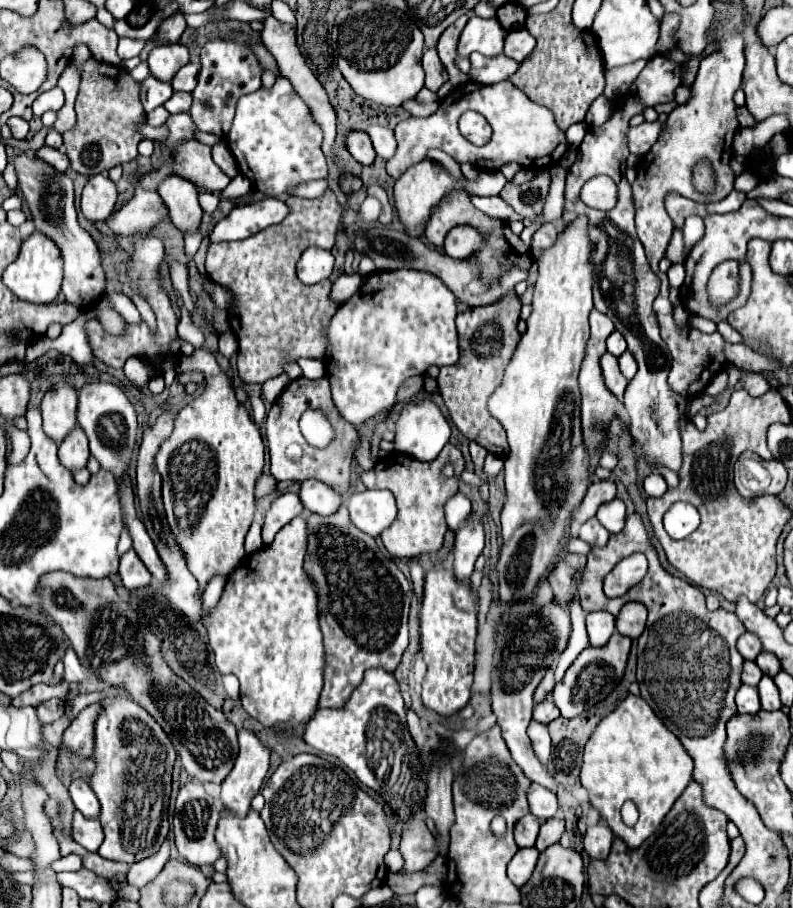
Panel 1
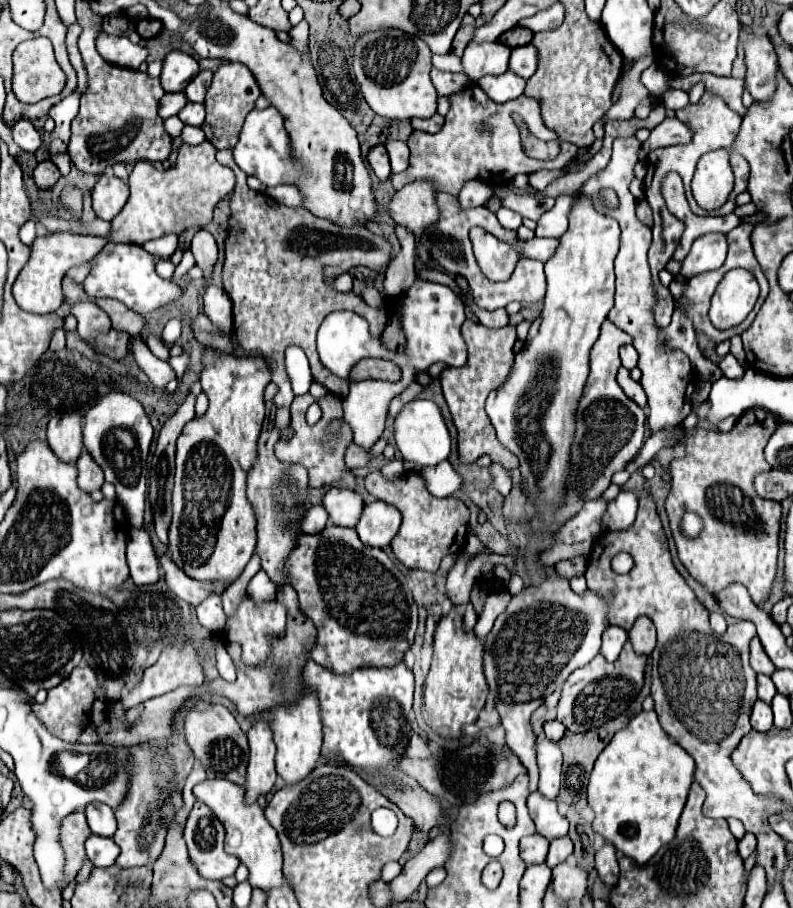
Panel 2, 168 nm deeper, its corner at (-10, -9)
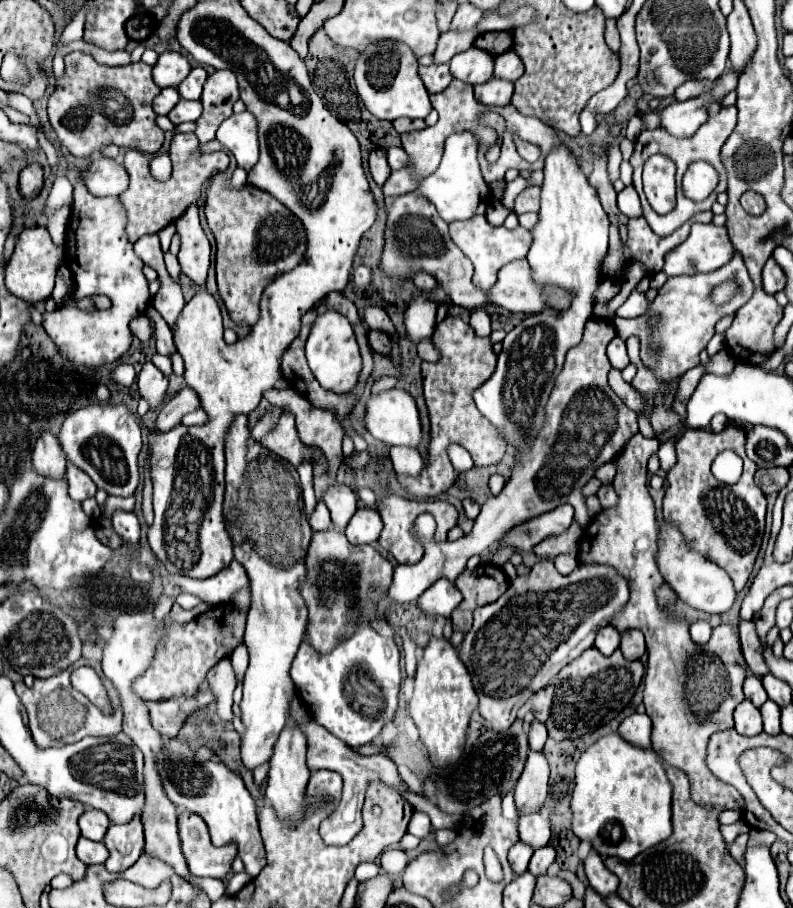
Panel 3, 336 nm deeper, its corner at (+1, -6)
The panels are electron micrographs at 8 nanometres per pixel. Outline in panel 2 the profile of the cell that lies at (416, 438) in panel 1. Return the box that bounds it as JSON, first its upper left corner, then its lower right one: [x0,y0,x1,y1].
[395,399,451,467]

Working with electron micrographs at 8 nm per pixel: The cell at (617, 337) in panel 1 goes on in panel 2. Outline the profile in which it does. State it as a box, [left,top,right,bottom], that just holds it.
[621,345,637,369]

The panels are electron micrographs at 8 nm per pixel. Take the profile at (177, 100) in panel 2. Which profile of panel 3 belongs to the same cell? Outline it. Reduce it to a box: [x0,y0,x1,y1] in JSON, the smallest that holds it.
[154,88,180,114]

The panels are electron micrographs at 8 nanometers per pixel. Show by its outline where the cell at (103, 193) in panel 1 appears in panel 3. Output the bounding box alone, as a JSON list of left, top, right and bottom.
[84,154,128,196]

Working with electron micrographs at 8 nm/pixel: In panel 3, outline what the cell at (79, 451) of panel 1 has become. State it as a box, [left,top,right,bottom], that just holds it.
[66,464,96,502]

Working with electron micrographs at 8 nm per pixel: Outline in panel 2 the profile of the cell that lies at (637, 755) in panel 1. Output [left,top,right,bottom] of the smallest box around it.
[587,710,695,865]

